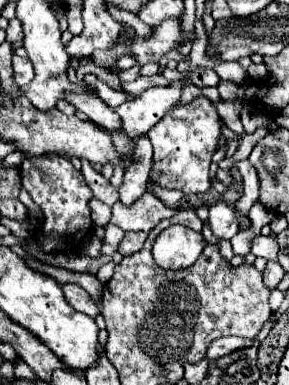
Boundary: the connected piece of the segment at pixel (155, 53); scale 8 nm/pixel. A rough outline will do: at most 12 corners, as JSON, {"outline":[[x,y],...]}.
{"outline":[[179,17],[153,27],[151,37],[135,37],[129,55],[137,65],[157,63],[177,45],[195,41],[183,33]]}

